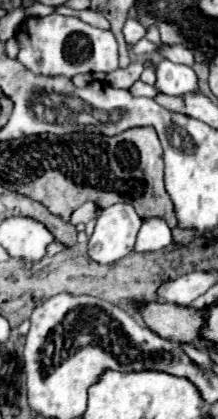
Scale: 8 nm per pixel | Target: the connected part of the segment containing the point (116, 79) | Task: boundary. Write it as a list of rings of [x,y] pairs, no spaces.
[[[130,63],[126,69],[116,69],[116,71],[108,73],[108,75],[106,75],[106,81],[108,81],[112,87],[128,89],[128,87],[132,87],[134,81],[140,79],[140,73],[142,73],[142,63]]]

